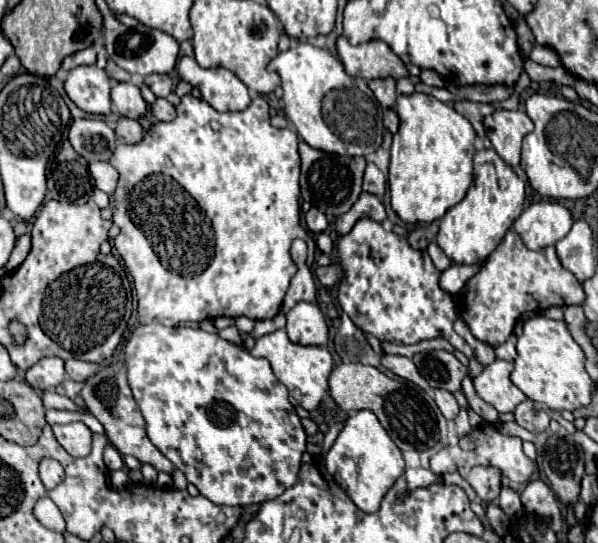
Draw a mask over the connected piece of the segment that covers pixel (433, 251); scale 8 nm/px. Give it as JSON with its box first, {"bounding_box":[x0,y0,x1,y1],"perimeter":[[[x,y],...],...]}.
{"bounding_box":[427,243,451,271],"perimeter":[[[431,243],[431,245],[429,245],[429,249],[427,249],[427,253],[429,253],[429,257],[431,257],[433,265],[435,265],[439,271],[445,271],[445,269],[451,265],[451,261],[449,261],[449,259],[447,259],[447,255],[437,247],[437,243]]]}

